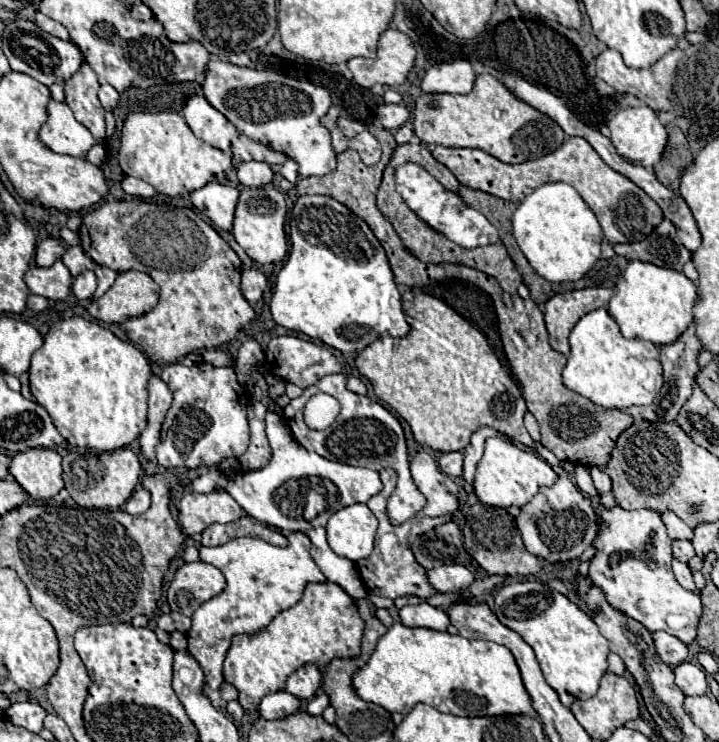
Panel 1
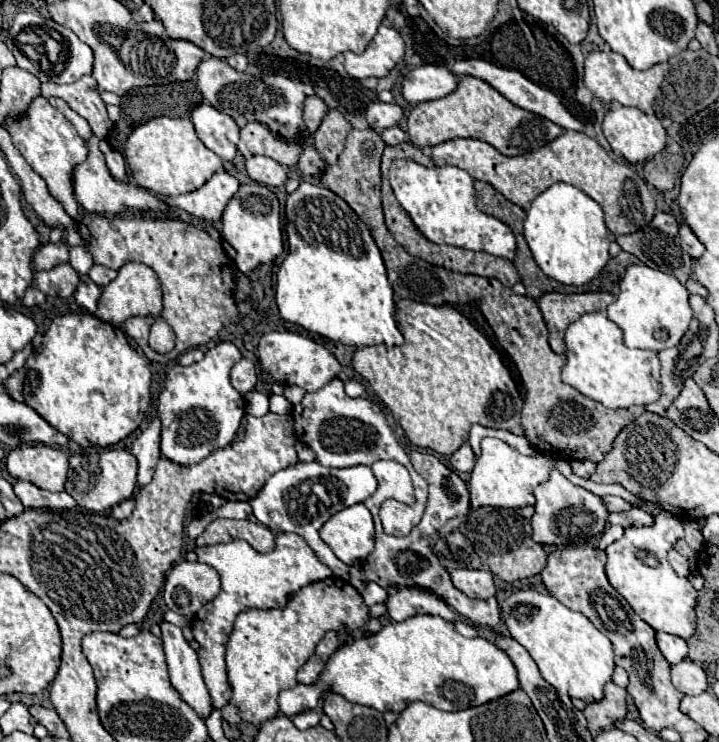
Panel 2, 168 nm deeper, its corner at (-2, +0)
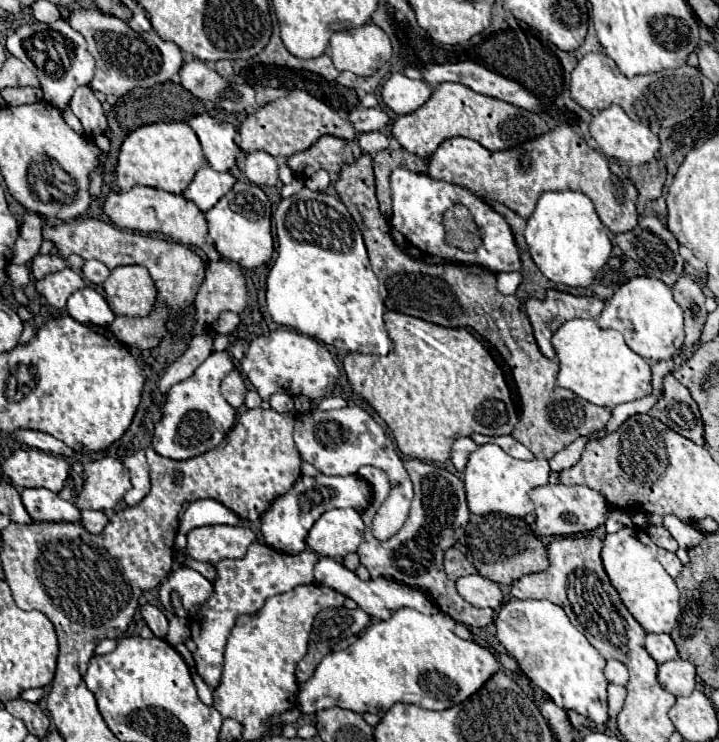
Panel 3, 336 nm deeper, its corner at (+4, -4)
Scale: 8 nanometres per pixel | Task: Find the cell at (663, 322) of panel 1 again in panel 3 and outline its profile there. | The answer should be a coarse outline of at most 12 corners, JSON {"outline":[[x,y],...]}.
{"outline":[[633,277],[597,325],[649,361],[681,347],[683,309],[671,287]]}

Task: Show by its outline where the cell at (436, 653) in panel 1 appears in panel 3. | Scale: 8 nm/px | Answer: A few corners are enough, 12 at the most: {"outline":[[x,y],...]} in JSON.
{"outline":[[399,609],[299,683],[297,709],[443,711],[497,657]]}

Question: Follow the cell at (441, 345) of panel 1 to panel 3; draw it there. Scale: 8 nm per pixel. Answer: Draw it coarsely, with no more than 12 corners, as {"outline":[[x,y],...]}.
{"outline":[[397,311],[385,357],[349,353],[351,387],[401,453],[445,463],[517,423],[467,329]]}

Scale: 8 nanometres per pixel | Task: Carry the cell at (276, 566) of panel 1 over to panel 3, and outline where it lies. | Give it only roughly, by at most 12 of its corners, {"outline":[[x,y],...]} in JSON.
{"outline":[[265,543],[221,559],[191,623],[197,673],[221,681],[235,619],[315,581],[313,551]]}

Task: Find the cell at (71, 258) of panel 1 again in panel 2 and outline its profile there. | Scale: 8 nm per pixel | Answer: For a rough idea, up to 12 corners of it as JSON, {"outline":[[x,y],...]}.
{"outline":[[71,247],[71,267],[87,275],[93,257],[81,247]]}

